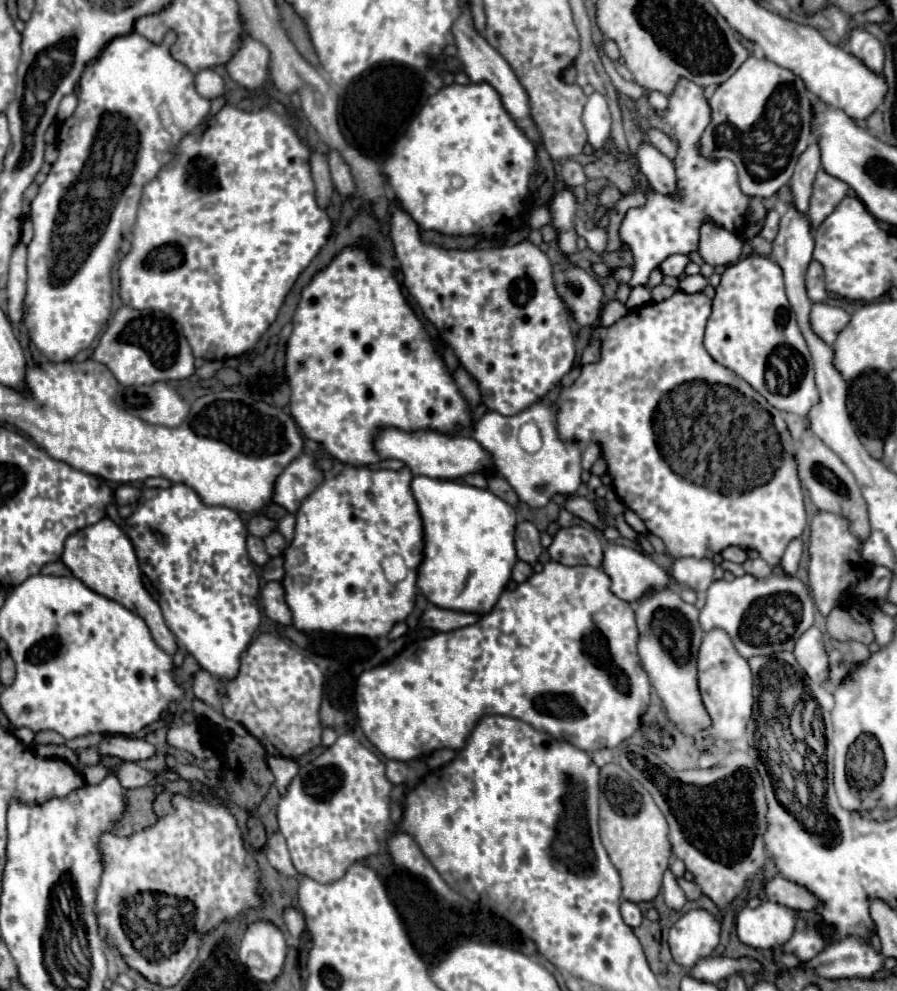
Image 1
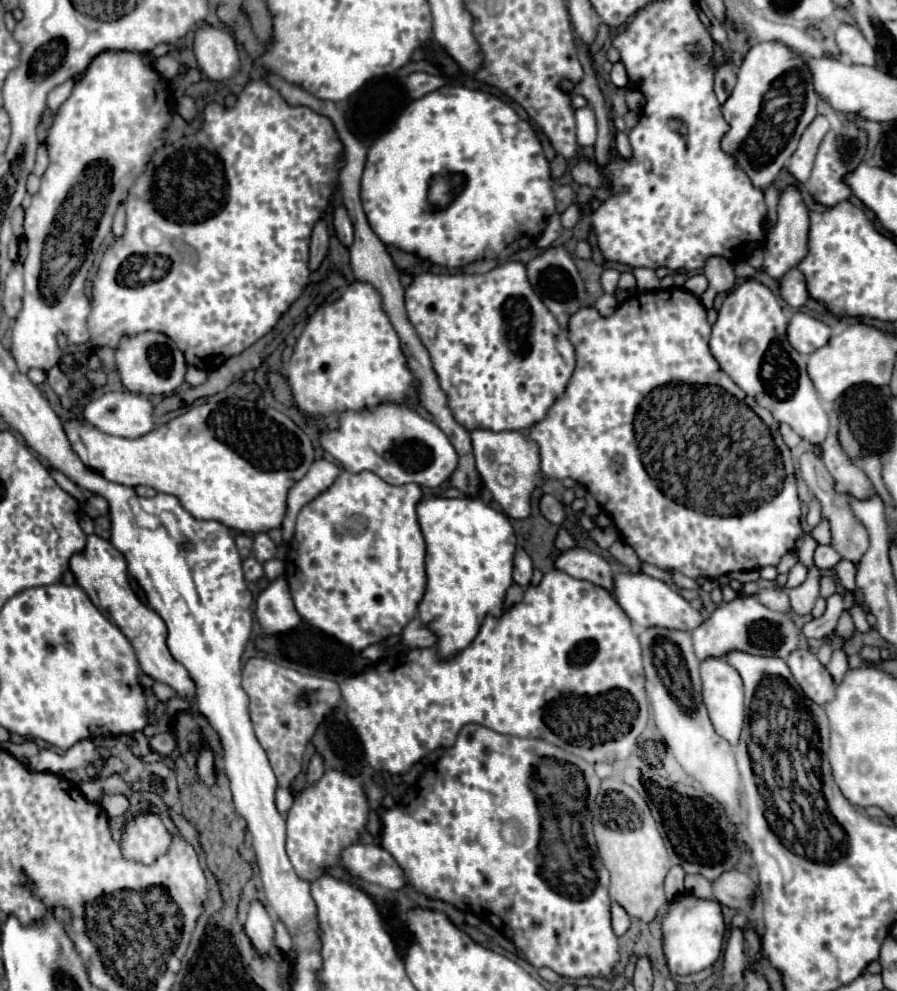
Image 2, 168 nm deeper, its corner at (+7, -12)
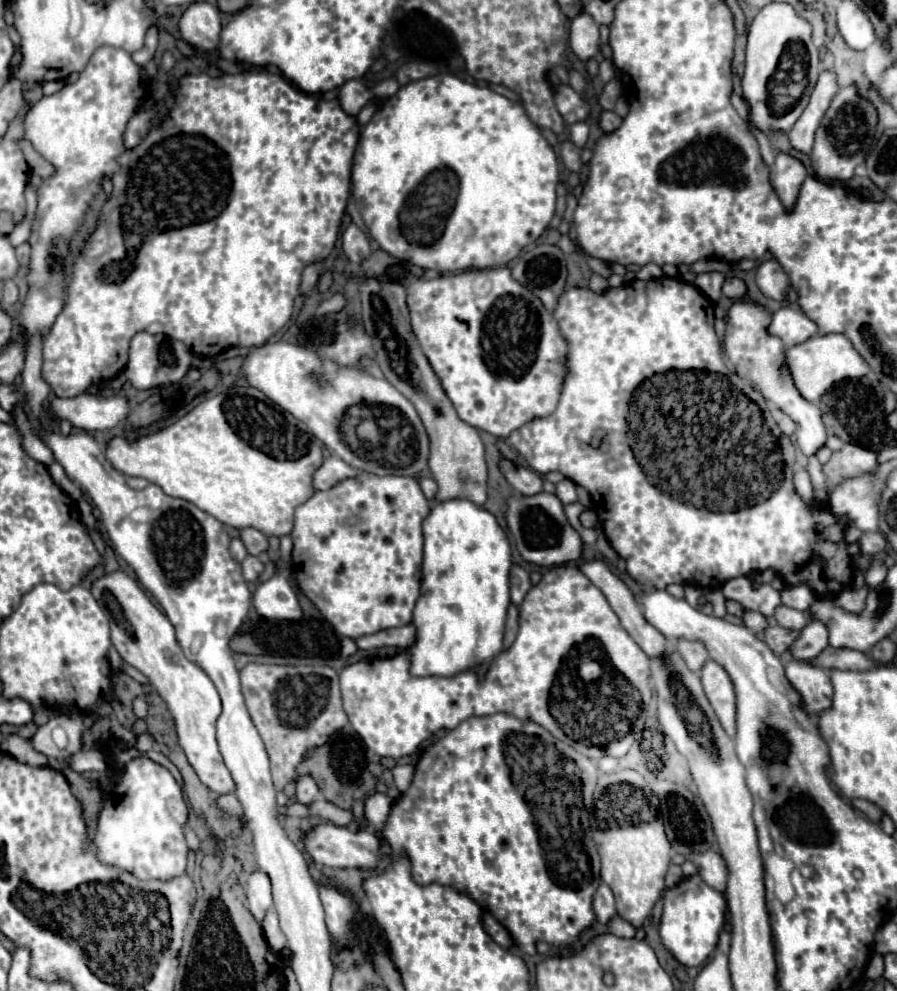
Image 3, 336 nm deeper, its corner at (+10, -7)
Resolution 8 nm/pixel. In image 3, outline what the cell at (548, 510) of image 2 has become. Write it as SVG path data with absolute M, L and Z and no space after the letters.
M503 459L499 463L503 475L507 477L507 481L521 493L521 495L537 495L543 491L543 479L541 475L537 475L531 469L525 467L515 467L511 461Z

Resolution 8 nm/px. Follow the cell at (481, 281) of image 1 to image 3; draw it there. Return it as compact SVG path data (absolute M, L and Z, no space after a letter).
M493 267L485 271L471 269L441 275L437 279L417 277L407 287L407 307L413 333L417 335L433 371L437 371L461 421L491 435L507 437L517 427L533 419L549 417L555 411L561 383L569 373L569 345L559 333L555 317L543 307L541 299L513 279L509 267Z

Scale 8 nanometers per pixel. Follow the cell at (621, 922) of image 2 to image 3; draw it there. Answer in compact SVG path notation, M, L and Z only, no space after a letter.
M601 883L595 897L593 897L593 909L595 909L595 915L597 915L597 921L607 925L615 915L617 915L617 909L615 909L615 899L613 899L613 893L611 889Z

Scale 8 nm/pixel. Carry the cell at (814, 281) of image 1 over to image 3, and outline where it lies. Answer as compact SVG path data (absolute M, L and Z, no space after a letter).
M777 259L763 261L757 267L755 281L757 281L757 285L759 285L759 289L763 291L765 297L771 297L775 301L783 301L785 299L787 289L789 289L789 275L777 263Z

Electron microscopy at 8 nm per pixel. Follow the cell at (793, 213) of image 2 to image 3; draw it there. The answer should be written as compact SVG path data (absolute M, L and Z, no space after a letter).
M785 153L777 155L775 165L771 167L771 185L775 187L775 193L779 195L787 211L793 211L805 177L807 177L807 171L799 159Z

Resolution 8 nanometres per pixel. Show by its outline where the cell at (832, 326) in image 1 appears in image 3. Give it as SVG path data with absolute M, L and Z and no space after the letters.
M781 307L771 317L769 333L777 335L785 343L785 347L793 347L813 337L817 333L817 325L803 311L797 311L793 307Z

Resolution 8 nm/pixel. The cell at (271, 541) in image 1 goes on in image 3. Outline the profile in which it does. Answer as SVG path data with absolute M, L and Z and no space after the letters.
M253 527L241 529L241 541L251 555L259 555L259 553L267 551L267 537Z

